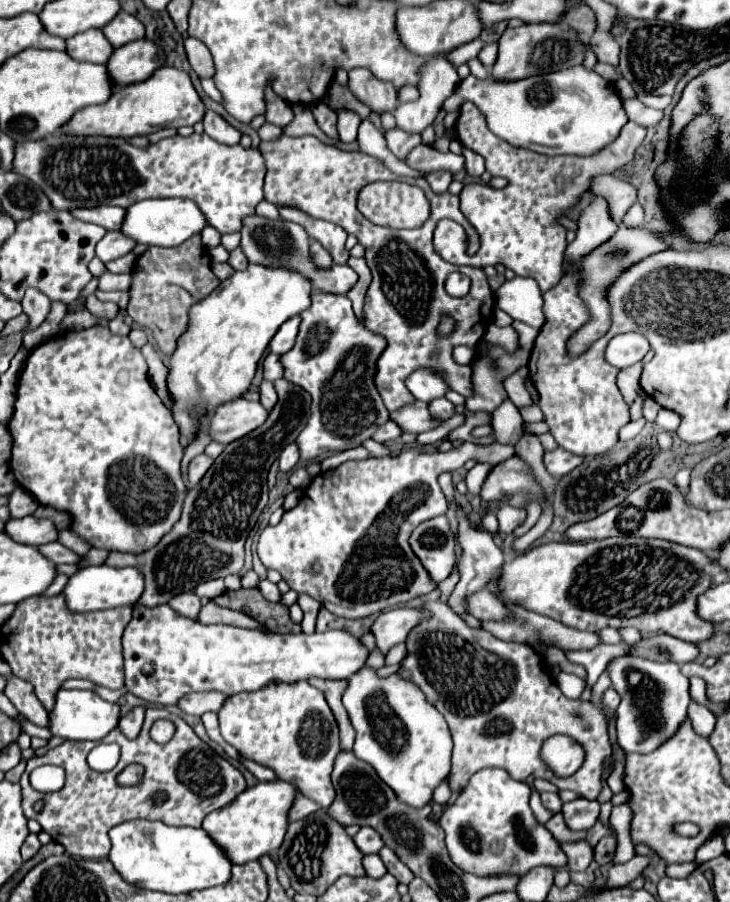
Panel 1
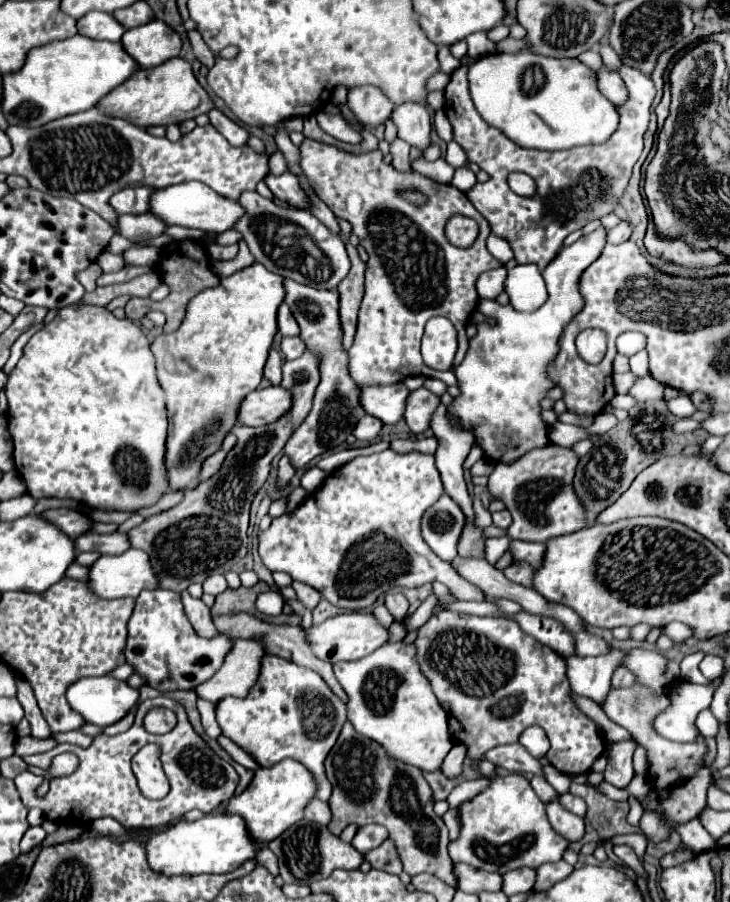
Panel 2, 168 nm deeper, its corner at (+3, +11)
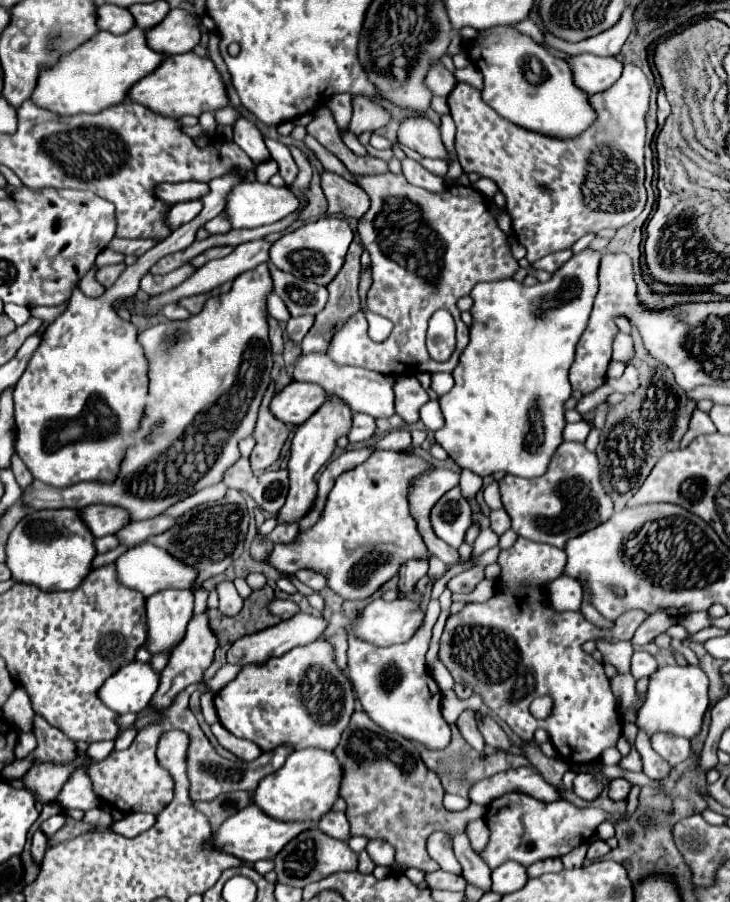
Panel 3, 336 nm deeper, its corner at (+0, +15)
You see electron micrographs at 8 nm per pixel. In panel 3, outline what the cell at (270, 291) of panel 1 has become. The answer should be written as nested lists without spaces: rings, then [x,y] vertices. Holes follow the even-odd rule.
[[[267,264],[257,266],[235,278],[231,292],[217,298],[209,298],[205,308],[179,322],[161,322],[147,328],[137,336],[143,346],[145,358],[149,360],[149,404],[161,404],[161,412],[147,408],[139,428],[139,440],[125,452],[119,474],[113,482],[80,482],[59,489],[35,480],[25,488],[21,502],[29,510],[75,508],[82,509],[90,504],[102,503],[127,508],[133,522],[147,520],[163,514],[169,506],[193,496],[195,492],[219,484],[227,468],[239,458],[237,444],[253,434],[257,412],[263,394],[269,386],[269,372],[273,366],[271,342],[267,336],[265,320],[265,296],[273,290]]]

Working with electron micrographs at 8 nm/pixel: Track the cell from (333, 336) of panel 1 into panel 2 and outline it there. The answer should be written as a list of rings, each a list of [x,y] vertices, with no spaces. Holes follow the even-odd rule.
[[[286,280],[286,298],[284,302],[290,306],[298,326],[300,338],[306,344],[308,352],[318,356],[320,384],[316,388],[314,404],[306,420],[298,426],[292,438],[284,446],[284,454],[290,458],[294,468],[306,466],[312,458],[324,454],[326,450],[346,442],[352,434],[358,420],[366,414],[362,412],[362,404],[358,404],[358,388],[354,380],[348,376],[348,352],[342,346],[342,326],[340,326],[340,296],[336,290],[318,290],[312,286],[298,284],[294,280]]]

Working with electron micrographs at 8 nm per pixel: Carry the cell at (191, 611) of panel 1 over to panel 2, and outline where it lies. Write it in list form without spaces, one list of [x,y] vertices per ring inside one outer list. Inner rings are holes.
[[[188,590],[180,592],[182,596],[182,604],[184,604],[184,612],[188,616],[188,620],[192,622],[196,634],[212,638],[216,634],[216,628],[212,624],[212,616],[210,616],[210,608],[200,600],[200,598],[192,598],[188,594]]]

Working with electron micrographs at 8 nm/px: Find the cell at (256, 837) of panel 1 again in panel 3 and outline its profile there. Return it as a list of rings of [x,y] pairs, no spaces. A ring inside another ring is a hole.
[[[301,748],[287,758],[279,772],[273,772],[259,782],[259,788],[255,790],[255,804],[277,820],[319,820],[339,798],[339,786],[341,764],[337,764],[337,756],[321,748]]]

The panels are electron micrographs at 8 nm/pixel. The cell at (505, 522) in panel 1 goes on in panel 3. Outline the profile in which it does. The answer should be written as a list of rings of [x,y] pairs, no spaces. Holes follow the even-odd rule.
[[[499,508],[499,510],[491,510],[489,518],[491,518],[489,528],[491,528],[491,530],[497,534],[497,536],[501,536],[505,530],[509,530],[509,528],[511,528],[509,514],[507,514],[503,508]]]

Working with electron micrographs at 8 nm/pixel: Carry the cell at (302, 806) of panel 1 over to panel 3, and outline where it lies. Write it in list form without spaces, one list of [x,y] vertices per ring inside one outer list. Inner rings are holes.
[[[327,812],[321,820],[319,820],[319,830],[325,832],[331,838],[343,840],[347,842],[351,838],[351,828],[349,828],[349,820],[343,812]]]

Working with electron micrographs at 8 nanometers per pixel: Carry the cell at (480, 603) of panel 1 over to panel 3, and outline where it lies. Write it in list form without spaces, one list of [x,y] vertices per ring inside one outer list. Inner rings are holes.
[[[373,452],[367,462],[337,478],[321,520],[309,532],[299,534],[297,542],[275,544],[265,564],[281,574],[295,574],[301,568],[317,570],[327,578],[327,586],[347,600],[371,596],[399,572],[403,562],[431,556],[407,504],[411,478],[429,468],[429,462],[413,454]]]

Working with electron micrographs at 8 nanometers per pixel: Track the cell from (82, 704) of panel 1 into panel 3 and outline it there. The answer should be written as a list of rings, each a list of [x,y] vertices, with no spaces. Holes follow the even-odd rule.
[[[135,660],[135,662],[127,664],[127,666],[123,666],[117,674],[113,674],[113,676],[101,686],[99,698],[101,698],[111,710],[115,710],[117,714],[141,712],[141,710],[149,704],[151,696],[157,692],[159,680],[161,680],[161,678],[159,678],[159,672],[155,672],[155,670],[151,668],[151,662],[139,662],[139,660]]]

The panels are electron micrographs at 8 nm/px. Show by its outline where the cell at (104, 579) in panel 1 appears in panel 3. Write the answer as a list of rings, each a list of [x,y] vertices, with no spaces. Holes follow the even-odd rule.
[[[149,542],[127,550],[123,556],[117,558],[115,566],[119,572],[119,582],[123,586],[139,590],[145,598],[149,598],[155,592],[165,590],[165,588],[193,590],[195,580],[197,580],[197,568],[189,568],[189,564],[181,564],[181,560],[177,560],[175,556],[169,556],[169,552],[165,552],[163,548],[157,548]]]

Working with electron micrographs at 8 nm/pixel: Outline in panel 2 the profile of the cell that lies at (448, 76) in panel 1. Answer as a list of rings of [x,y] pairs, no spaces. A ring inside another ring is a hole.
[[[410,102],[400,104],[392,112],[392,122],[398,128],[398,136],[410,146],[426,150],[430,144],[430,114],[426,104]]]

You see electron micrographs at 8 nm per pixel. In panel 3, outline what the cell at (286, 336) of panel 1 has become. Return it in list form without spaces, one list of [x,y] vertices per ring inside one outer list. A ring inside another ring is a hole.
[[[271,292],[271,296],[267,298],[267,312],[275,320],[289,320],[291,318],[289,312],[287,312],[287,308],[285,308],[285,304],[283,304],[283,300],[275,292]]]

